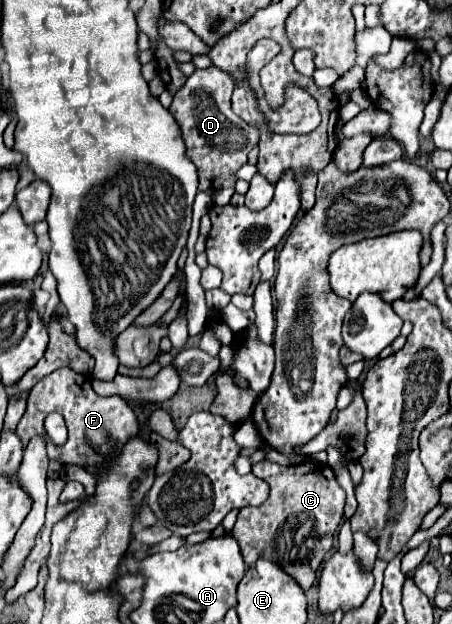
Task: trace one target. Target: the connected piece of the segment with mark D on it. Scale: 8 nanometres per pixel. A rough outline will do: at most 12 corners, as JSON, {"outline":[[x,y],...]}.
{"outline":[[195,70],[169,112],[187,156],[217,188],[235,184],[259,132],[231,114],[233,82]]}

